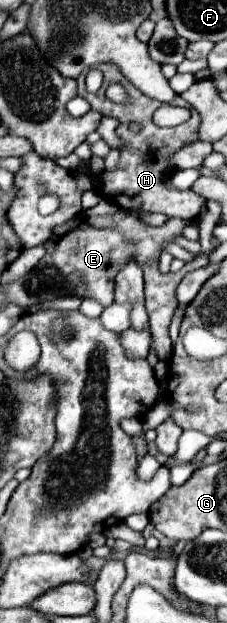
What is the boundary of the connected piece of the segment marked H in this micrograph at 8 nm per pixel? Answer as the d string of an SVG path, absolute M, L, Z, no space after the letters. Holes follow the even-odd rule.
M105 62L105 64L99 64L95 66L99 68L103 74L105 74L105 80L103 80L103 86L99 88L99 92L95 94L87 94L85 92L85 74L81 72L79 78L77 78L77 84L79 84L79 96L83 96L93 110L101 112L103 116L111 116L111 118L117 118L121 124L117 126L117 136L123 138L129 148L123 150L121 154L121 162L119 162L119 168L109 174L109 172L103 172L99 176L99 188L101 192L111 198L113 202L117 202L121 208L125 210L147 210L147 212L161 212L161 214L167 214L169 217L177 217L183 220L197 218L201 204L205 202L203 196L191 192L191 190L185 190L185 192L179 192L179 190L173 190L167 186L167 178L169 178L169 172L171 172L171 166L169 166L169 156L189 144L191 140L197 140L197 128L199 128L199 114L195 110L191 110L191 118L185 122L185 124L179 124L175 128L159 128L155 122L153 122L153 114L155 110L159 108L159 102L157 100L151 100L147 98L145 94L141 94L123 74L121 70L113 64L113 62ZM113 82L121 82L127 90L129 90L129 96L131 100L125 104L125 106L117 106L113 102L109 102L105 98L105 88ZM135 122L141 126L139 132L131 132L129 130L129 124Z

